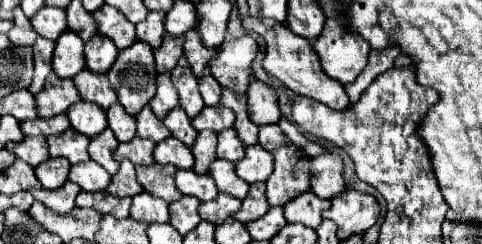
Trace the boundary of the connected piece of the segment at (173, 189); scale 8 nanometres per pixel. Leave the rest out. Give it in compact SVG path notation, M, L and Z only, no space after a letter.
M154 163L154 165L138 165L136 175L138 175L138 183L150 195L160 197L160 199L164 199L168 203L180 201L182 193L178 191L178 187L174 183L174 175L176 175L174 165L158 165L158 163Z

